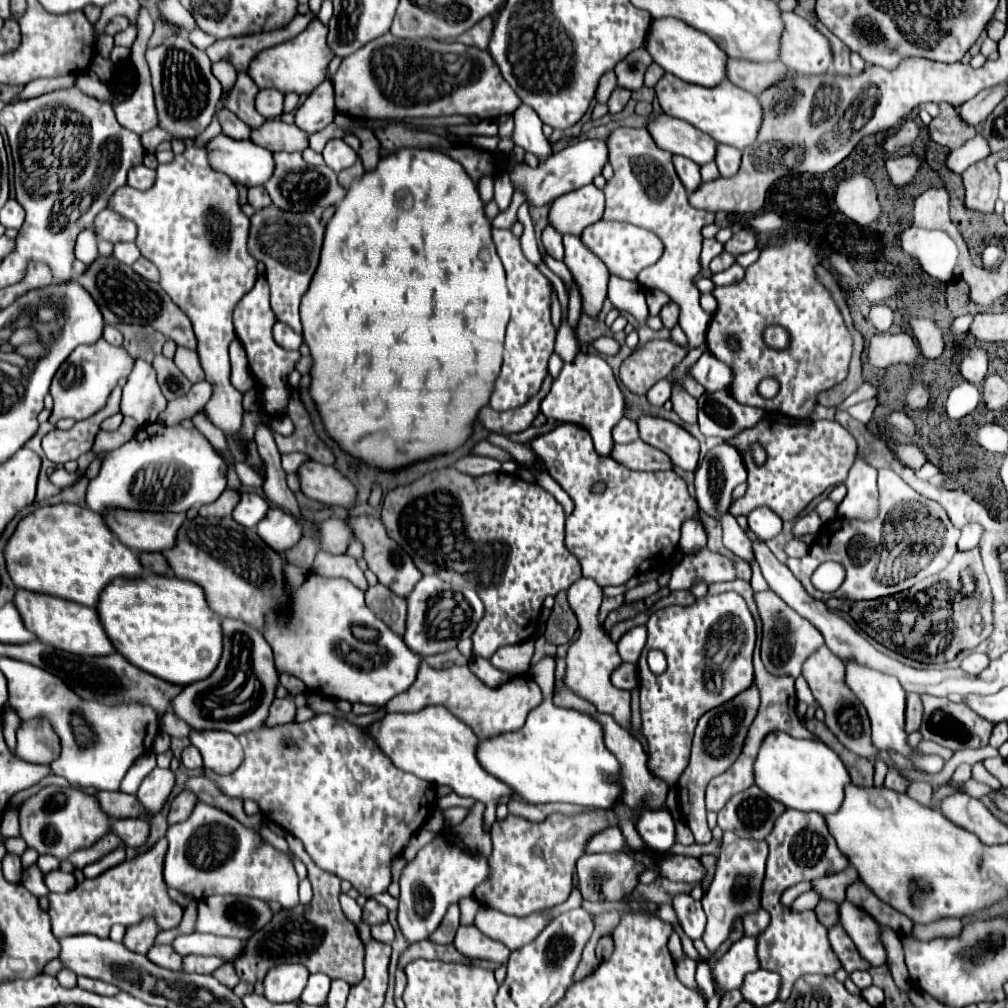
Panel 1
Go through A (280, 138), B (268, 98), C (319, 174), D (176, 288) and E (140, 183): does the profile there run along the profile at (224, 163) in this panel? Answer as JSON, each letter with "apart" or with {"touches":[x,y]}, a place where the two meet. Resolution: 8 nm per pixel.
{"A":{"touches":[260,145]},"B":"apart","C":{"touches":[273,169]},"D":{"touches":[215,170]},"E":"apart"}

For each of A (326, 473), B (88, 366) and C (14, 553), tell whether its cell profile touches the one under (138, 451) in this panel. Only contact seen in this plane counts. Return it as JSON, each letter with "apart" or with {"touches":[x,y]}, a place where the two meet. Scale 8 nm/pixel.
{"A":"apart","B":"apart","C":{"touches":[94,511]}}

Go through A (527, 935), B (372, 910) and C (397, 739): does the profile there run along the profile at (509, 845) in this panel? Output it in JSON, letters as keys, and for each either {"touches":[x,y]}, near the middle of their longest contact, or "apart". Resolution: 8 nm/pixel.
{"A":{"touches":[515,916]},"B":"apart","C":{"touches":[492,825]}}

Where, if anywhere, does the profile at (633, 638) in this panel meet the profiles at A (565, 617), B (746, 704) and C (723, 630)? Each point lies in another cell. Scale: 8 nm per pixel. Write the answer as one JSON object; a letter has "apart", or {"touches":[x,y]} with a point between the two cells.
{"A":"apart","B":"apart","C":{"touches":[643,644]}}

